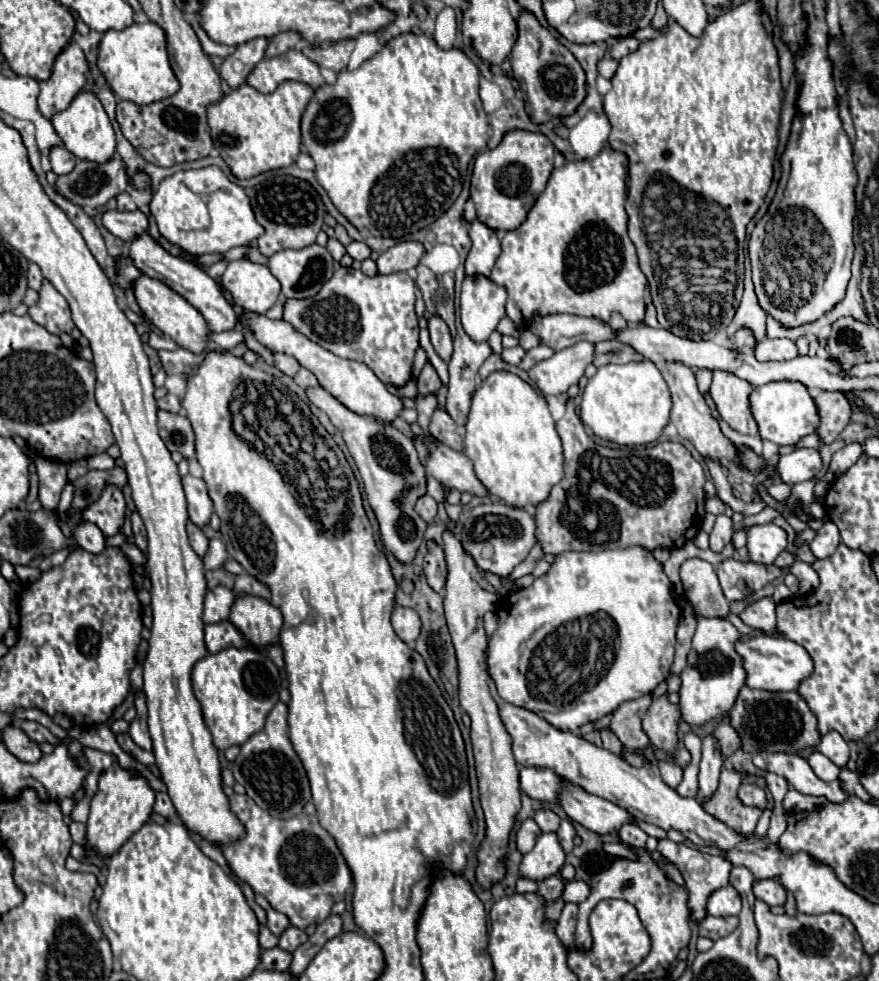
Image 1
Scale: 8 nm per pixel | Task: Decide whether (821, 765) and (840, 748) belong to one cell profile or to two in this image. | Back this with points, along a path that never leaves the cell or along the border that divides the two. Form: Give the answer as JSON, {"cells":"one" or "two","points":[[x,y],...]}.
{"cells":"two","points":[[806,756],[813,755],[813,753],[819,752],[820,754],[827,756],[832,762],[834,762],[834,764],[837,764],[839,767],[841,767]]}

